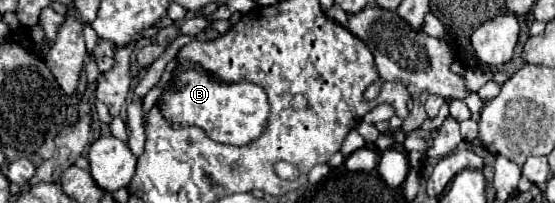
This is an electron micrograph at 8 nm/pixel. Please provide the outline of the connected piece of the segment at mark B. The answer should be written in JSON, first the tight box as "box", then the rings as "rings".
{"box":[159,61,269,147],"rings":[[[183,61],[175,65],[173,79],[159,95],[159,107],[171,127],[201,127],[213,141],[243,147],[257,141],[269,123],[269,101],[257,83],[225,83],[207,73],[201,65]]]}

